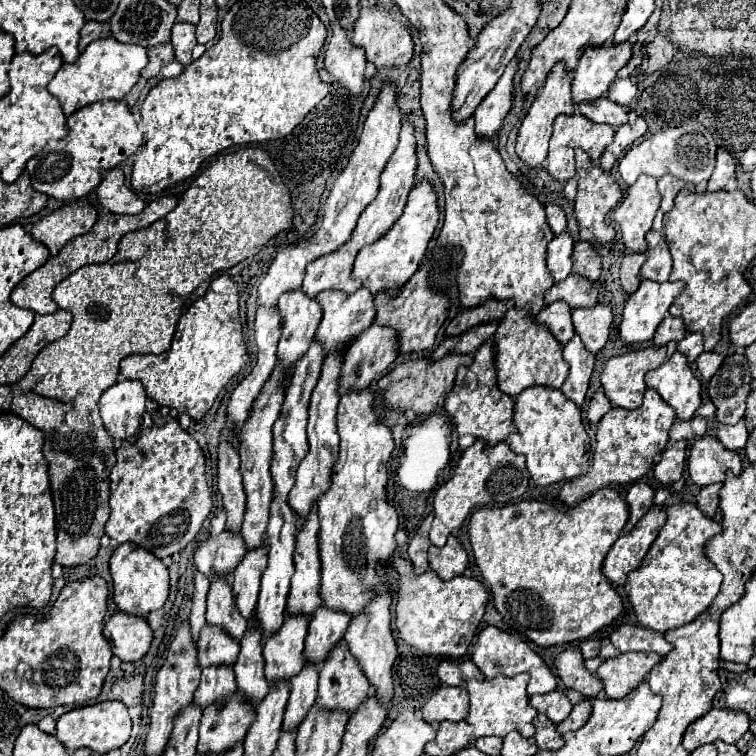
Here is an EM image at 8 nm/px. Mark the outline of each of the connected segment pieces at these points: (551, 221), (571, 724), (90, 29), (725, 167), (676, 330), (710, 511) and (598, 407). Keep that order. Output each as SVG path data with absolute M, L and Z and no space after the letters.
M548 204L546 206L546 218L548 218L548 226L552 228L552 232L556 236L568 230L568 226L566 226L566 214L564 214L564 210L560 206Z
M588 700L578 702L578 704L572 708L570 716L556 726L556 728L558 728L558 734L566 734L566 732L570 732L570 730L582 728L582 726L586 724L586 720L590 718L590 712L592 712L592 706L590 706Z
M88 20L80 32L80 52L84 52L84 48L98 40L98 38L108 38L110 36L110 28L108 22L96 22L96 20Z
M718 148L716 168L714 168L714 174L708 180L708 192L722 190L726 186L726 182L730 178L734 178L734 176L736 176L736 162L734 162L732 154L728 150L724 150L724 148Z
M668 314L668 316L662 320L662 324L656 328L652 342L654 342L656 346L666 346L670 340L680 342L684 336L686 336L684 322L682 322L680 318L676 318L676 316L670 316L670 314Z
M712 484L712 486L706 486L706 488L702 488L700 490L700 494L698 494L698 506L700 506L700 510L704 512L704 514L708 514L708 516L714 516L716 512L718 512L718 502L720 502L720 498L718 498L718 492L720 492L720 488L722 488L722 484Z
M598 390L598 392L592 396L590 404L588 404L588 416L586 416L588 422L590 422L590 424L596 424L610 408L612 408L610 400L606 398L606 394L604 394L602 390Z

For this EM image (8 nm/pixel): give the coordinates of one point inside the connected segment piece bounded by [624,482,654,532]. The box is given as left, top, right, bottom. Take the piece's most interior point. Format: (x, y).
(640, 496)

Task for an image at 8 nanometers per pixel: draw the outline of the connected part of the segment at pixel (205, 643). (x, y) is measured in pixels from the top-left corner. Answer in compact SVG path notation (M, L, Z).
M206 626L198 640L198 664L206 666L234 666L240 654L240 644L228 640L228 634L216 626Z

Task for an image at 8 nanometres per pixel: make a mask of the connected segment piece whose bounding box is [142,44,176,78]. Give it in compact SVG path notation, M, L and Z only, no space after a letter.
M158 44L156 48L150 48L148 50L148 56L150 56L150 62L148 66L142 70L142 76L144 78L152 78L160 72L162 66L168 66L170 62L174 62L174 52L172 52L172 44Z

